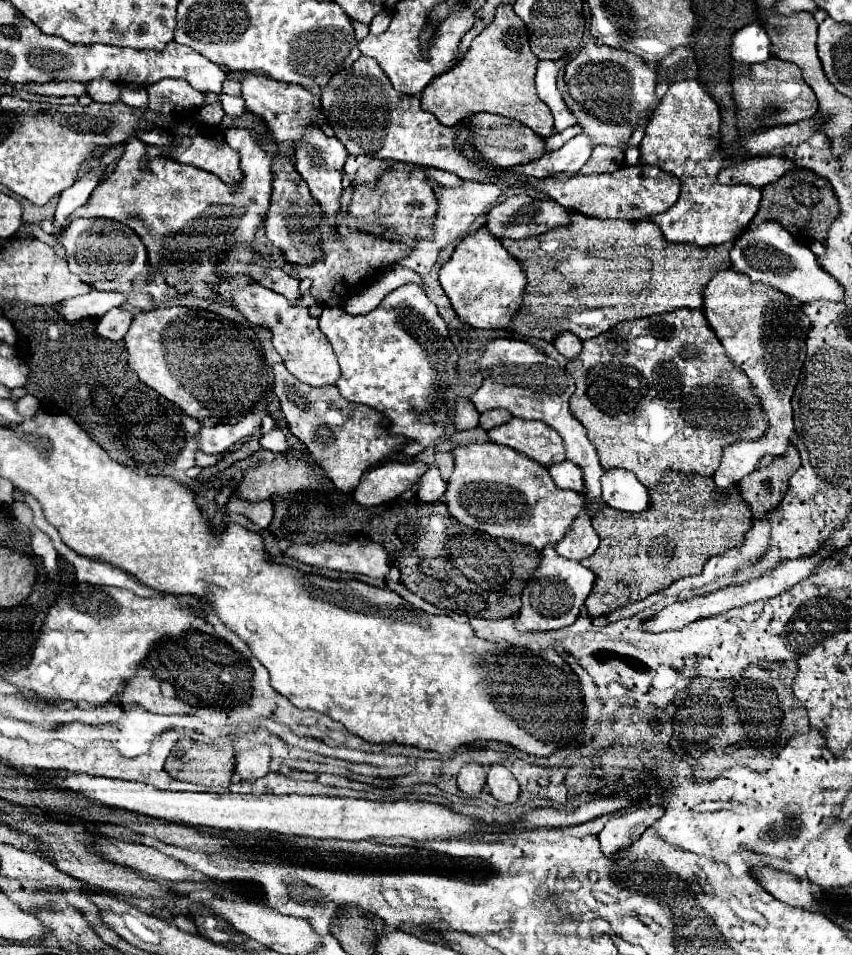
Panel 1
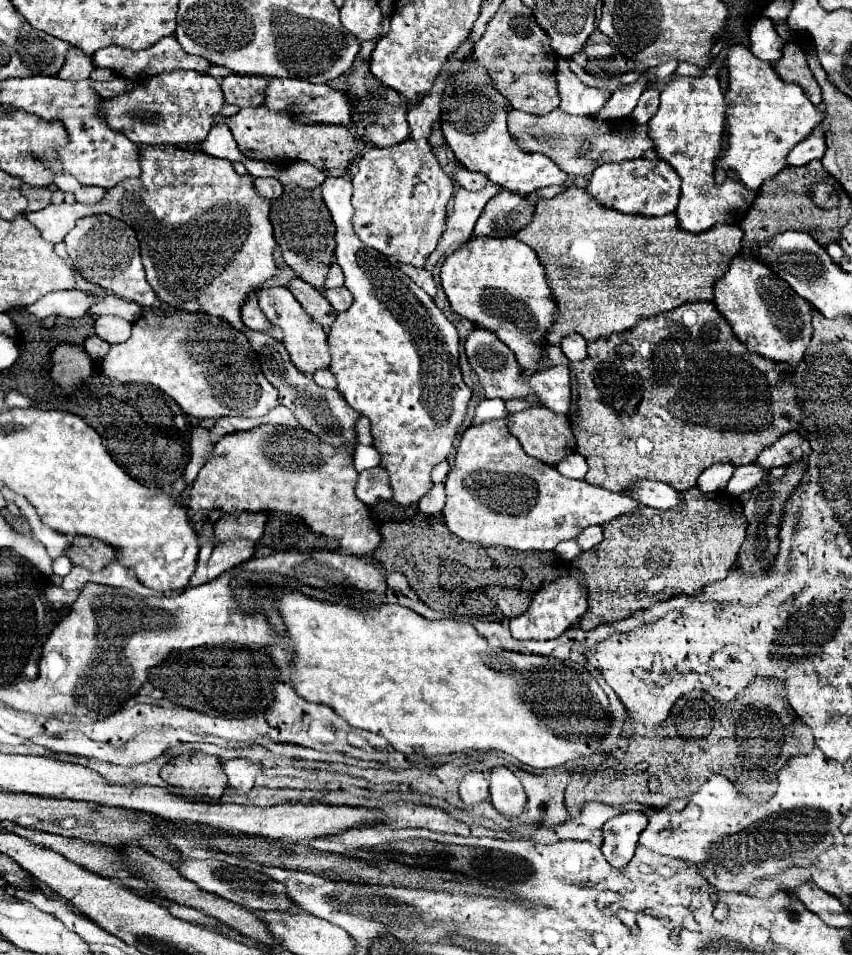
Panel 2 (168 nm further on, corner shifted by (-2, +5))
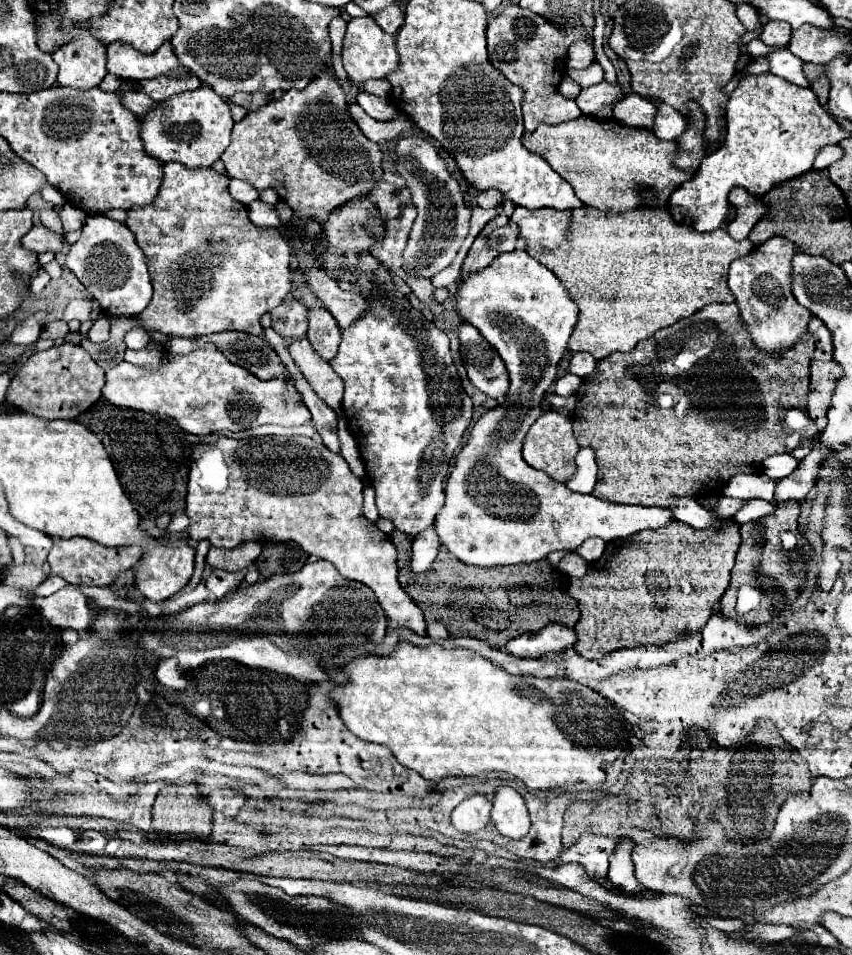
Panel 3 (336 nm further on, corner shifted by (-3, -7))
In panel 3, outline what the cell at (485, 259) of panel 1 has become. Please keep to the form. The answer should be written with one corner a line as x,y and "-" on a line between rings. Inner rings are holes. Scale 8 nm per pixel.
511,251
493,259
493,263
481,271
471,273
459,283
453,297
457,315
473,323
473,327
495,347
495,351
505,361
511,377
511,387
507,399
497,407
487,411
473,427
469,441
463,445
455,459
455,469
451,471
445,485
445,505
441,507
435,529
439,541
463,563
477,567
497,567
515,563
533,563
547,557
553,551
575,551
585,539
601,537
603,541
625,539
643,529
657,529
667,525
673,517
669,509
661,507
639,507
639,505
617,505
603,501
595,495
583,495
569,491
565,483
549,479
545,471
535,471
521,457
523,439
535,419
543,413
541,403
549,385
555,381
557,363
565,353
569,335
577,323
577,305
571,301
569,293
561,281
527,251

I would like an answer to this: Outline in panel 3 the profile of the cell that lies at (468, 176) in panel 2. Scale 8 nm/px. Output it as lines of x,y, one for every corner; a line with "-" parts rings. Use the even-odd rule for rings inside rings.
487,189
487,191
479,191
479,195
477,195
477,205
479,207
497,207
497,205
501,205
501,201
503,201
503,195
499,193
499,191
495,191
495,189

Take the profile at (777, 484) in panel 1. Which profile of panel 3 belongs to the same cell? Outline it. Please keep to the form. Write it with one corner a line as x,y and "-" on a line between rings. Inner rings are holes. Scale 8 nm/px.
787,501
785,505
779,505
773,509
769,517
749,521
741,525
741,547
737,551
737,563
731,571
731,585
725,591
725,595
719,601
719,609
725,617
735,617
741,623
753,623
761,625
777,617
783,609
787,609
797,593
799,593
799,579
791,571
791,563
787,553
781,547
781,531
791,531
797,533
797,517
799,517
799,503
797,501
-
739,587
749,587
757,591
757,601
755,603
745,603
737,601
737,591

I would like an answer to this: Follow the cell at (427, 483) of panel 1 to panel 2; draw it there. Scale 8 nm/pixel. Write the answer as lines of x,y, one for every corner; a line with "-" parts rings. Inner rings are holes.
434,485
426,497
422,497
422,501
418,503
418,511
424,515
424,517
436,517
442,513
444,509
444,485

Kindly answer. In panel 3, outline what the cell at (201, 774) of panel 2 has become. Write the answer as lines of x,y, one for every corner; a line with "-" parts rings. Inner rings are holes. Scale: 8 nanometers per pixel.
197,783
167,785
153,805
153,831
159,835
169,835
175,839
205,839
211,833
213,809
205,805
205,797
199,793

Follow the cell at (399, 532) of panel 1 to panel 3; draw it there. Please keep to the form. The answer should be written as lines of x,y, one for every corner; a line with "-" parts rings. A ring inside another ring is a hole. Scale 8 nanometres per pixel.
393,531
391,543
397,547
399,553
399,583
407,595
417,603
423,611
425,621
441,621
451,637
471,635
483,641
489,641
497,647
507,645
509,639
519,637
521,633
533,633
543,629
547,623
565,623
573,627
579,619
577,601
569,595
569,577
549,565
547,559
525,563
521,565
507,565
507,567
489,567
481,569
475,565
467,565
457,561
443,545
439,547
437,561
433,569
421,577
419,581
411,581
409,577
409,555
413,537
405,537
401,531

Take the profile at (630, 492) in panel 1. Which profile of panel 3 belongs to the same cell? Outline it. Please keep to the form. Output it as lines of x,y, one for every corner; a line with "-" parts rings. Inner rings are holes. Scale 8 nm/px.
673,497
671,505
669,505
669,511
673,513
675,521
687,523
695,529
705,529
713,521
719,521
713,511
705,509
703,505
699,505
695,499
689,499
689,497
677,497
677,499

